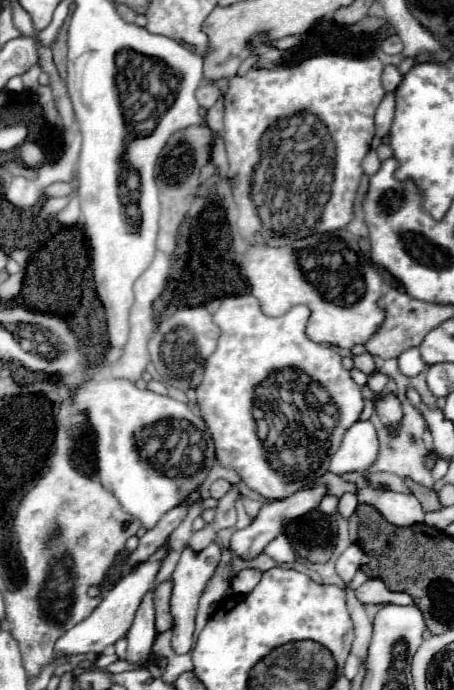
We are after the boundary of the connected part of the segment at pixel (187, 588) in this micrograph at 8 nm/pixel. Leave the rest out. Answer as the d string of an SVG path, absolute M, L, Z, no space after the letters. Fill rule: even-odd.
M219 543L207 545L203 551L193 551L191 547L185 547L179 563L173 571L173 595L171 595L171 613L175 617L173 623L173 651L175 653L189 653L193 647L193 629L195 629L195 613L197 613L197 603L199 597L207 585L207 581L213 577L219 561L221 561L223 547Z

